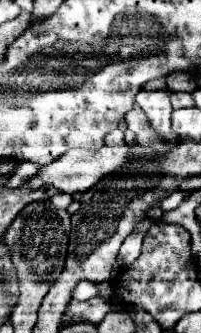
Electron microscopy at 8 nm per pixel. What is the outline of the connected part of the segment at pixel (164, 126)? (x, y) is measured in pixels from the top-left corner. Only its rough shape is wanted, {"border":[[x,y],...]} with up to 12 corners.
{"border":[[140,91],[136,103],[148,121],[168,141],[170,129],[170,91]]}

